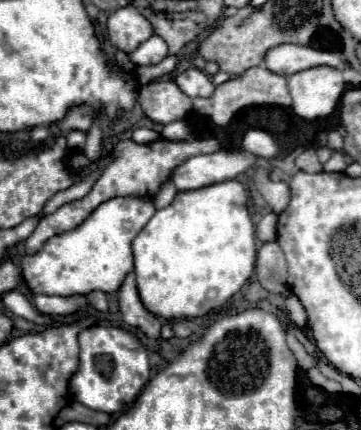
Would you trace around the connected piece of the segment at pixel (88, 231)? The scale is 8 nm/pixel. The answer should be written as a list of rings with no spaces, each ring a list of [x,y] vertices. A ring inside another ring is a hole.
[[[117,196],[99,204],[77,228],[49,238],[37,254],[25,254],[21,258],[21,272],[29,294],[75,296],[93,290],[113,294],[133,270],[131,242],[153,212],[155,206],[147,196]]]

